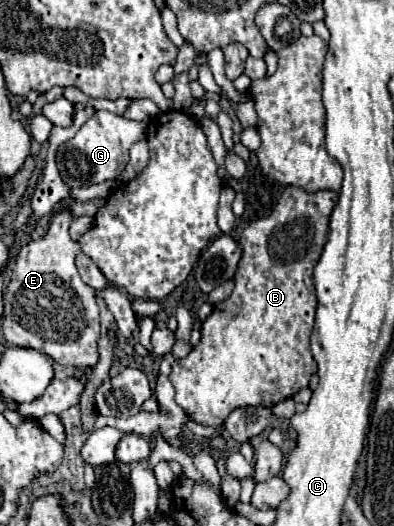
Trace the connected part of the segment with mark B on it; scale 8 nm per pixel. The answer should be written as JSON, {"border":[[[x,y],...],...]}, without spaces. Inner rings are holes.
{"border":[[[287,186],[285,192],[281,194],[279,202],[275,204],[273,212],[267,216],[267,218],[261,218],[261,220],[255,220],[251,222],[243,234],[241,234],[241,252],[243,252],[243,260],[239,262],[239,272],[235,274],[235,288],[231,292],[231,296],[219,304],[213,306],[213,312],[209,314],[209,318],[203,322],[201,326],[201,340],[197,346],[193,346],[193,350],[185,356],[185,358],[179,358],[173,362],[171,366],[171,374],[169,374],[169,380],[171,384],[175,386],[177,394],[175,394],[175,402],[185,410],[185,414],[203,424],[203,426],[211,426],[217,430],[215,436],[209,436],[209,446],[211,450],[225,450],[227,448],[227,440],[223,438],[225,434],[225,420],[227,416],[235,410],[235,408],[243,408],[243,406],[275,406],[277,402],[285,400],[285,398],[291,398],[293,394],[297,394],[301,388],[307,388],[309,384],[309,378],[311,374],[317,372],[315,368],[315,360],[311,356],[311,348],[309,348],[309,338],[311,338],[311,332],[313,332],[313,322],[315,322],[315,308],[317,308],[317,300],[315,300],[315,284],[313,284],[313,268],[319,260],[319,252],[323,252],[323,244],[327,242],[327,228],[329,228],[329,216],[335,208],[335,200],[337,200],[337,192],[333,190],[319,190],[319,192],[305,192],[303,188],[297,188],[297,186]]]}

